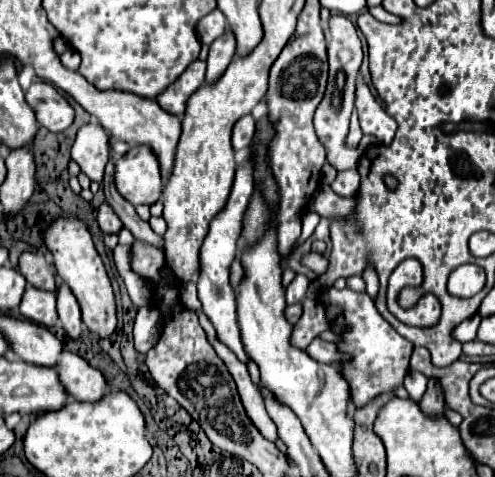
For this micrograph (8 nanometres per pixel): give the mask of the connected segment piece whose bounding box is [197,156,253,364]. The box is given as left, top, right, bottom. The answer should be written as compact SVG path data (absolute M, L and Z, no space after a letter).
M247 156L245 162L241 162L237 168L235 182L233 182L231 196L229 196L225 210L221 214L217 214L217 218L213 218L213 222L209 226L209 234L207 234L207 238L201 246L201 254L199 254L201 256L201 272L197 278L199 300L203 302L203 312L207 314L207 318L211 320L211 324L217 330L217 338L221 342L225 342L225 346L229 346L229 350L233 350L237 354L237 358L241 358L245 364L249 362L249 356L245 354L241 336L239 336L239 324L237 324L237 314L235 314L235 290L231 286L231 264L239 254L237 240L243 230L243 216L249 206L251 194L253 194L253 164L249 164L249 156Z

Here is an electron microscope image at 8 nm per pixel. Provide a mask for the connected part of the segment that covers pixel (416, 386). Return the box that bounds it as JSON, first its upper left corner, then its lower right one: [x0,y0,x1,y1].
[403,372,429,400]

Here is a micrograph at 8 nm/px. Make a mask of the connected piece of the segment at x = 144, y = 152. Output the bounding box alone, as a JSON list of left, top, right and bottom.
[115,146,163,204]

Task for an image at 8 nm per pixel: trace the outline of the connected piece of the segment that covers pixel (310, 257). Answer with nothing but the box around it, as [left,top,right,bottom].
[303,252,329,276]

